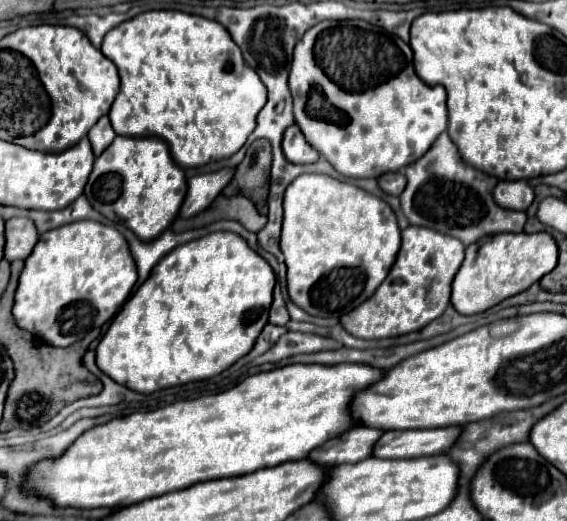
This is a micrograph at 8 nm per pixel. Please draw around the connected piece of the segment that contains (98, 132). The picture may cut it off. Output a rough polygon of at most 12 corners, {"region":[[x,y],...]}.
{"region":[[102,116],[88,140],[96,156],[116,138],[108,116]]}

